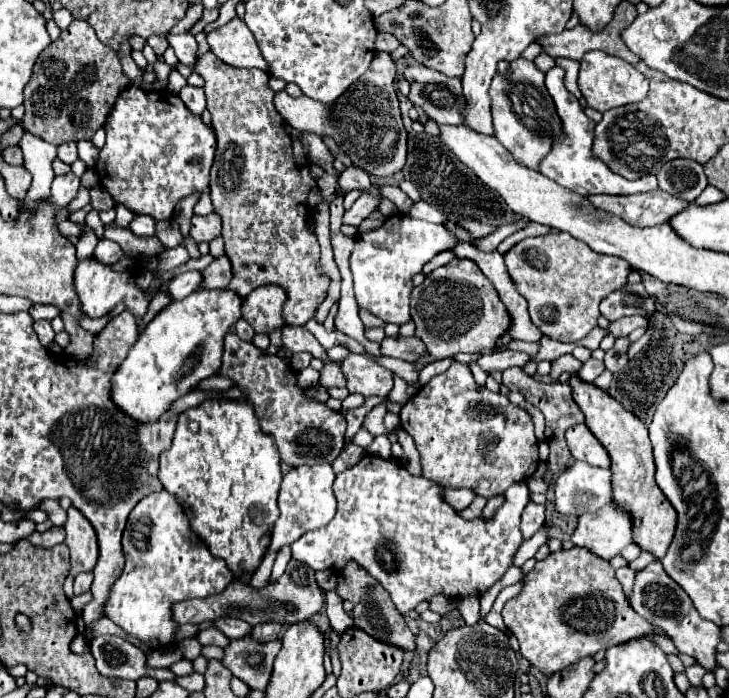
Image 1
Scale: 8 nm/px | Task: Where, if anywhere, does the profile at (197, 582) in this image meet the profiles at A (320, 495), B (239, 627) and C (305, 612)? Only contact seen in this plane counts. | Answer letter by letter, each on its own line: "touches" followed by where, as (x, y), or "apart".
A: apart
B: apart
C: touches (194, 598)

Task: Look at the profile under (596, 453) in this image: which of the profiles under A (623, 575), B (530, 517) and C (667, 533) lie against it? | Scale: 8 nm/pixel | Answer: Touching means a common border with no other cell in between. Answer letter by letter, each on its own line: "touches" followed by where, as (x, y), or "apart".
A: apart
B: apart
C: touches (599, 442)

